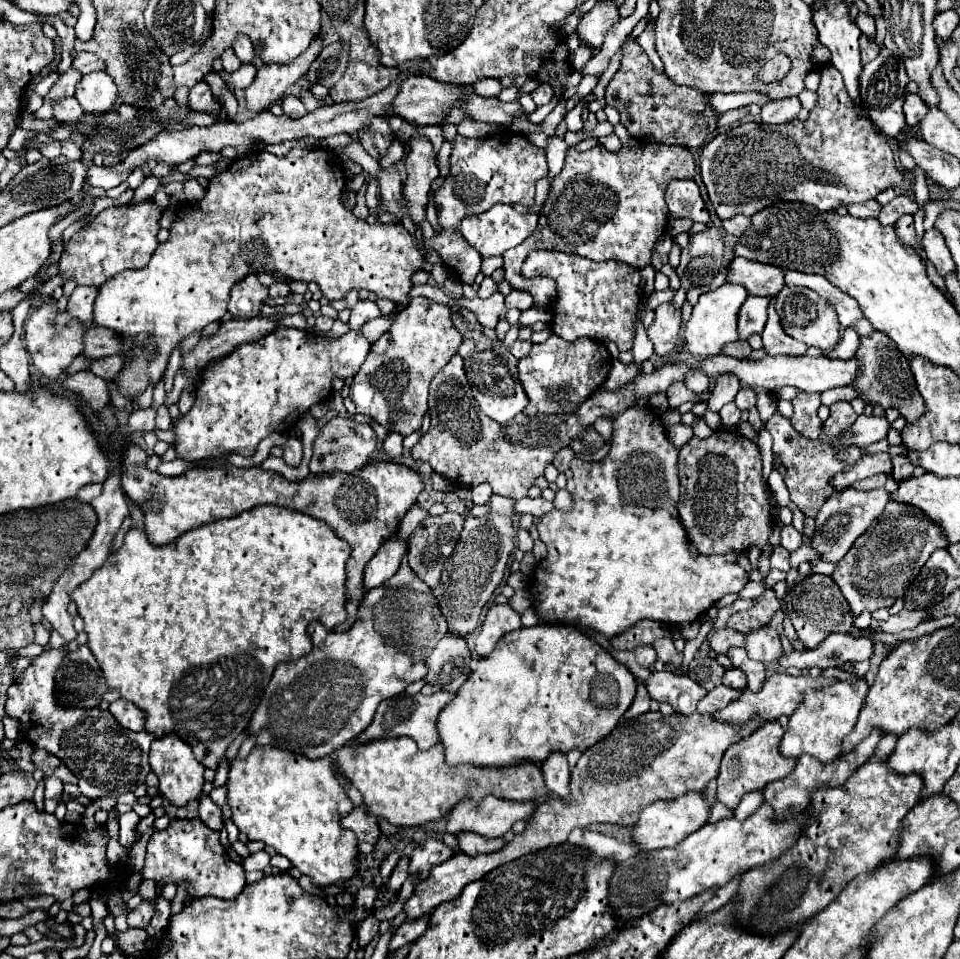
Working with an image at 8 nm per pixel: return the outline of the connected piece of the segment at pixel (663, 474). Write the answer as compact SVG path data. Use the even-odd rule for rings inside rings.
M638 399L636 407L632 407L630 411L614 417L612 449L610 449L610 453L602 461L586 463L582 459L572 459L570 469L572 469L574 481L576 481L576 491L572 493L572 505L574 507L570 511L552 509L538 523L538 533L540 533L540 539L548 547L548 557L542 559L538 563L538 567L534 569L534 577L532 577L532 585L530 585L530 595L534 597L534 609L536 609L536 613L538 613L542 623L572 623L572 625L580 627L582 631L596 631L596 633L604 635L606 639L614 639L614 637L620 635L620 631L628 631L630 627L634 627L642 619L654 619L654 621L660 621L660 623L668 621L668 623L674 623L674 625L692 623L702 613L706 613L718 599L722 599L728 593L738 593L748 583L748 573L736 563L736 559L738 559L736 553L708 555L708 557L706 555L698 555L696 559L690 559L688 537L686 537L686 531L684 531L684 527L680 523L678 511L676 511L676 503L678 503L678 495L680 495L678 493L676 461L678 461L678 449L668 441L658 413L654 413L654 409L650 407L650 403L646 399Z

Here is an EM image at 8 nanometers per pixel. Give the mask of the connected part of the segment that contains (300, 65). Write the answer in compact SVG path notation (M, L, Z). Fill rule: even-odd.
M318 37L310 45L310 49L298 55L298 59L294 59L294 63L290 65L272 63L272 65L264 65L262 69L258 69L254 83L244 91L246 109L250 113L262 113L274 101L282 99L286 89L292 87L302 75L306 75L306 71L310 69L310 63L318 57L320 51L322 51L322 41Z

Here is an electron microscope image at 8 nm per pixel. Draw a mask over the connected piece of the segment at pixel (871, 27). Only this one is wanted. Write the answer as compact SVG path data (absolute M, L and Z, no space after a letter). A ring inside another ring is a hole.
M858 13L856 25L860 27L860 31L862 31L866 37L874 37L874 35L876 35L876 25L874 25L874 19L872 19L868 13Z

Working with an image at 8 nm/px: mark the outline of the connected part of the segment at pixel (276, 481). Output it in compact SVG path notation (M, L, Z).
M122 443L116 447L116 453L122 457L122 489L144 511L146 535L152 545L168 545L194 527L234 517L242 511L266 503L308 513L310 517L316 517L328 527L332 527L352 547L350 559L346 563L348 617L338 629L334 629L338 633L346 631L356 621L356 609L366 593L362 585L366 563L376 555L380 545L386 543L394 535L394 531L398 531L400 519L416 503L418 493L424 489L422 477L416 471L390 461L370 461L366 463L366 467L352 473L336 471L332 475L308 475L304 481L290 483L282 475L272 471L262 471L258 467L240 469L234 465L194 467L178 477L164 477L160 473L148 471L148 455L142 447L134 443Z

